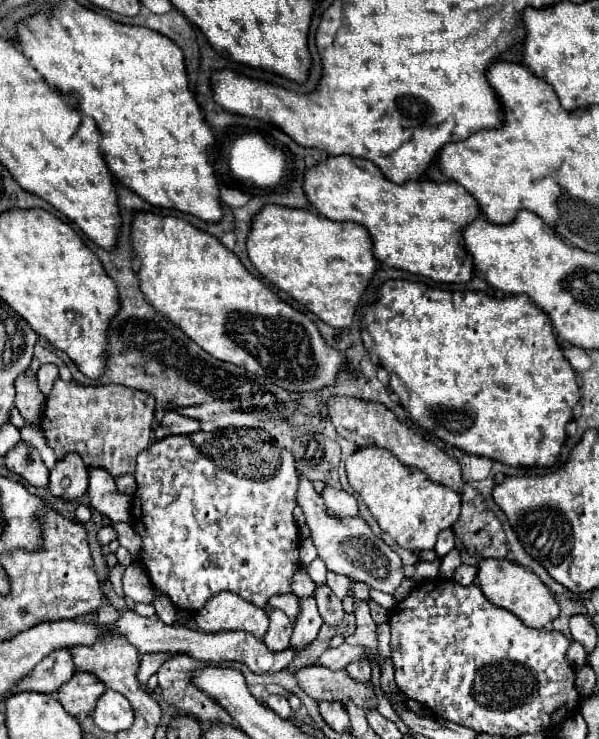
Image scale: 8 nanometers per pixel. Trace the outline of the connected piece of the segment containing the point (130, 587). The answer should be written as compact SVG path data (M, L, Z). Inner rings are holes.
M137 567L125 569L123 593L125 593L125 597L131 597L135 603L151 603L151 599L153 599L153 589L149 583L149 577Z

